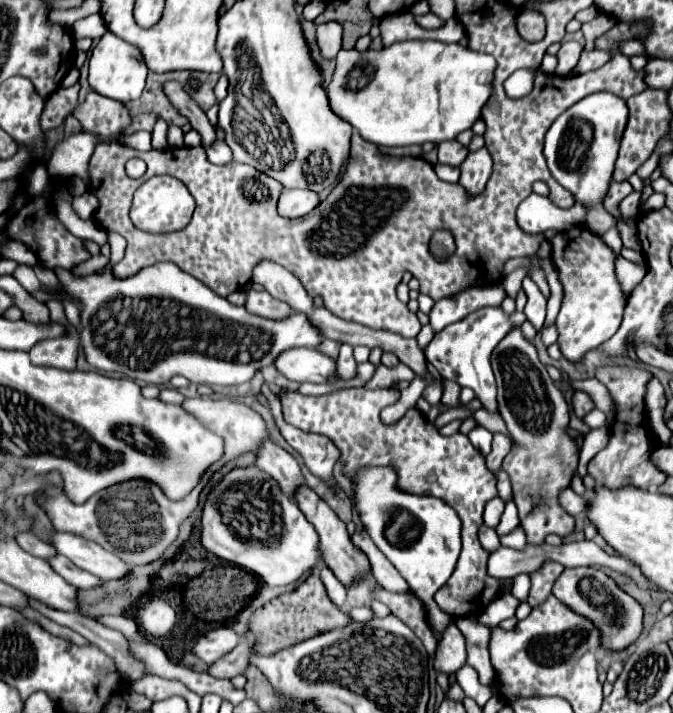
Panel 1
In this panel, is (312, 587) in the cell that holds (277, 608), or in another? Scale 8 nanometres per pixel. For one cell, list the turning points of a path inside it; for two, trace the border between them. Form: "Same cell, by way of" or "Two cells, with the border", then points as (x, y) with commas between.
Same cell, by way of (279, 608)

